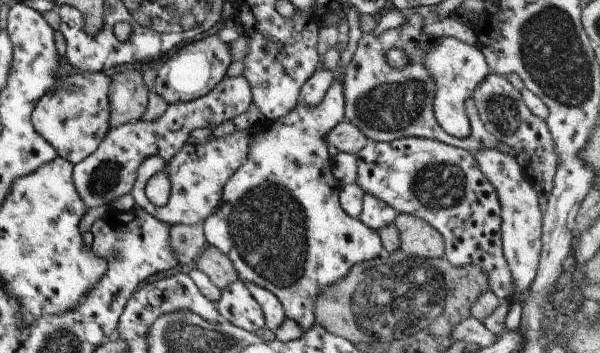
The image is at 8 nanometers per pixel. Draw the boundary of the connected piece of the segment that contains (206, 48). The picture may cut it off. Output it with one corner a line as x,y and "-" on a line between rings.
218,34
201,36
168,57
162,67
158,67
154,90
168,104
187,102
210,93
226,77
226,71
234,61
229,49
229,43
222,41

